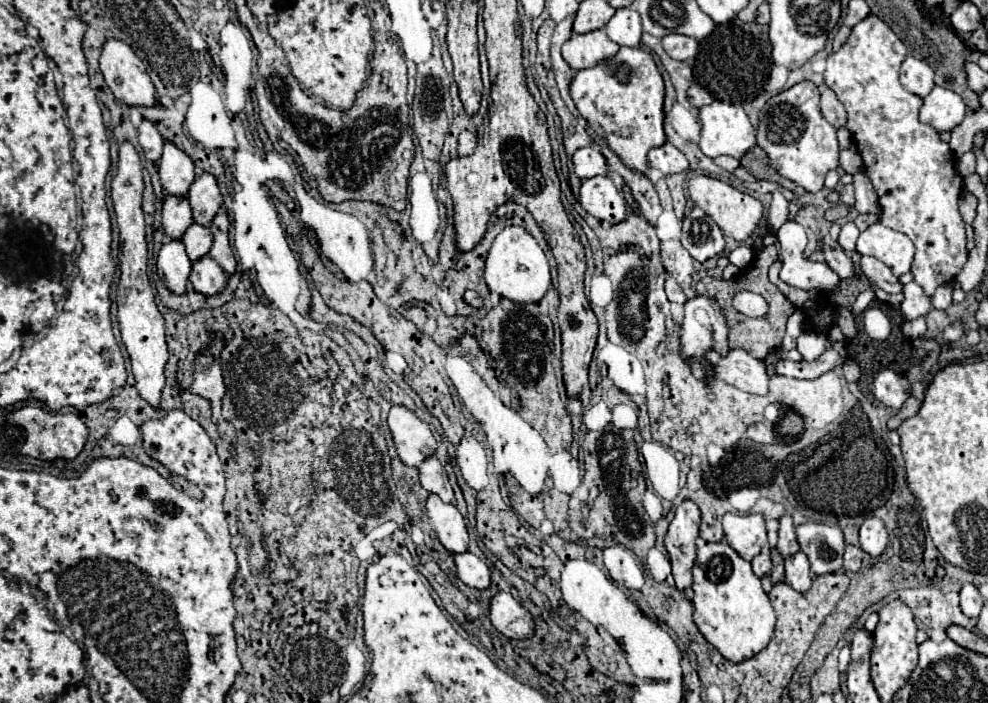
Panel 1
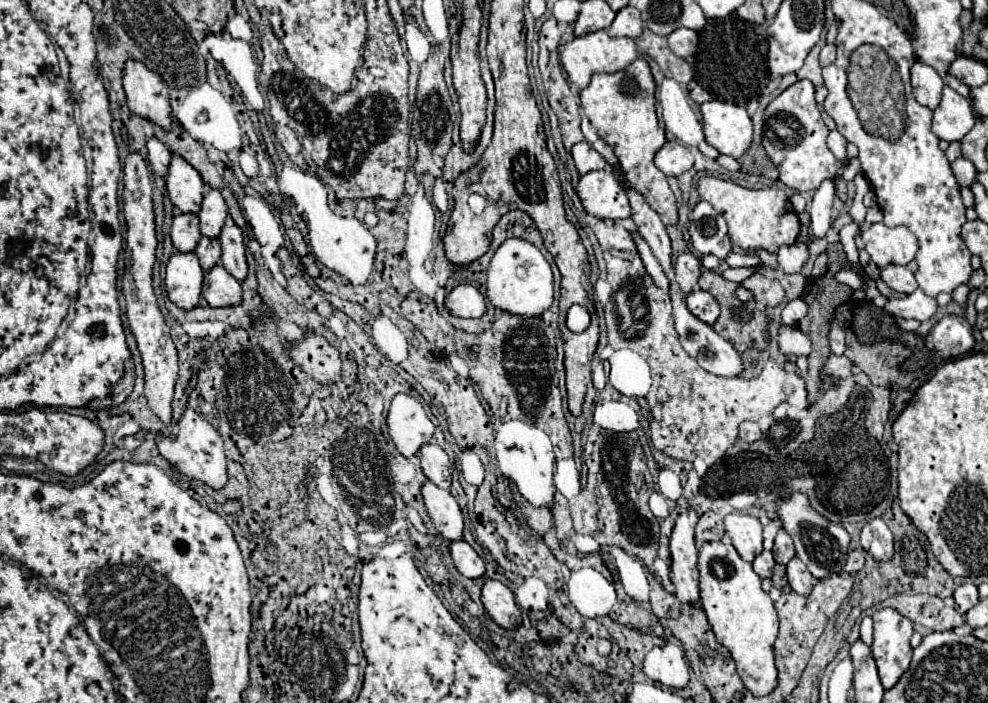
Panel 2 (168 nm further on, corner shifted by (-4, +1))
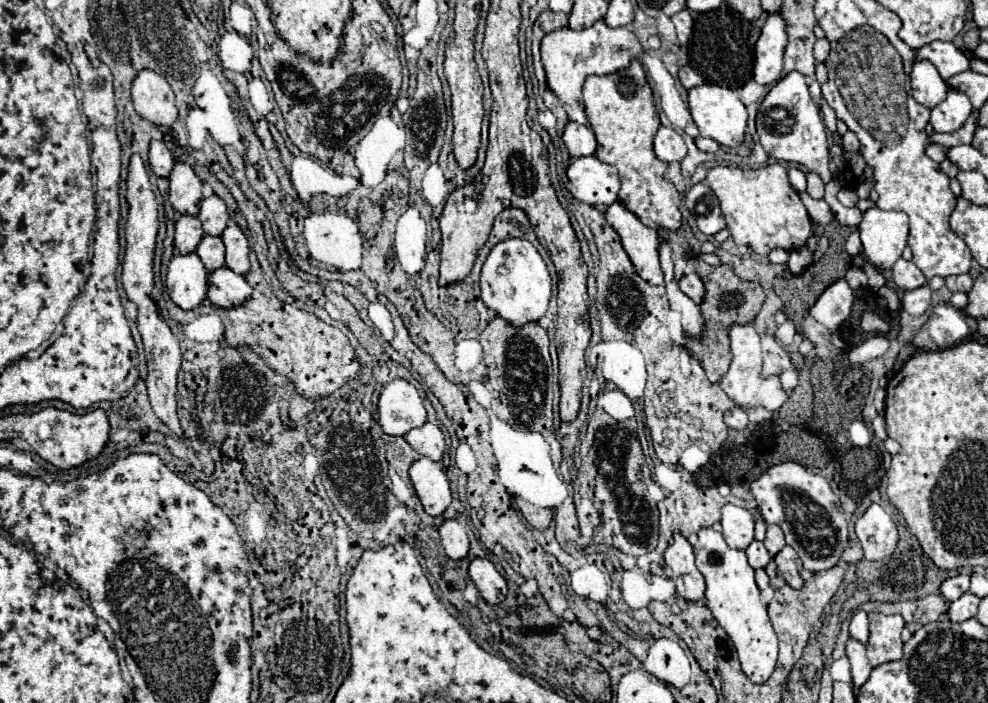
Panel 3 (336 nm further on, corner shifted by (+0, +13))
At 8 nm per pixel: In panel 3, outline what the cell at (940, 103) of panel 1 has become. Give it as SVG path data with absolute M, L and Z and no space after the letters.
M948 90L944 102L940 102L930 116L930 124L934 132L956 132L964 126L964 122L972 114L972 104L964 92Z

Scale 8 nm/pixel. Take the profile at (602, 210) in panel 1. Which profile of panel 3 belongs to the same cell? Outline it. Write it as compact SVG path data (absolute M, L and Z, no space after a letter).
M596 156L574 158L566 170L570 194L586 204L610 206L618 200L620 180L614 166L600 162Z

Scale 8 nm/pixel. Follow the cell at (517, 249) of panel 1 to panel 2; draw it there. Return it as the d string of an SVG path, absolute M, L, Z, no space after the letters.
M512 236L504 240L488 266L488 300L506 312L520 316L540 316L552 306L554 300L554 282L548 260L542 252L528 240L518 240Z

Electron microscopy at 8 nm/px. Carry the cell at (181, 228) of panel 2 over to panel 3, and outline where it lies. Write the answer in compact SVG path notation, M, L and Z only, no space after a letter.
M180 216L180 220L176 222L176 250L186 254L186 252L196 252L196 246L200 244L204 236L202 224L196 216Z

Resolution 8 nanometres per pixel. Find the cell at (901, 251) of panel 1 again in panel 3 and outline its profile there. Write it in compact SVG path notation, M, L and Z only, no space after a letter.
M870 208L858 226L864 256L878 270L890 270L902 256L908 238L908 216L904 212L886 212Z

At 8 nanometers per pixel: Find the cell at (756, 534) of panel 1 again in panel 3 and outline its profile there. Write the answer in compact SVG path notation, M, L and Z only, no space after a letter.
M726 504L722 508L722 534L730 548L746 550L754 540L754 518L746 508Z

